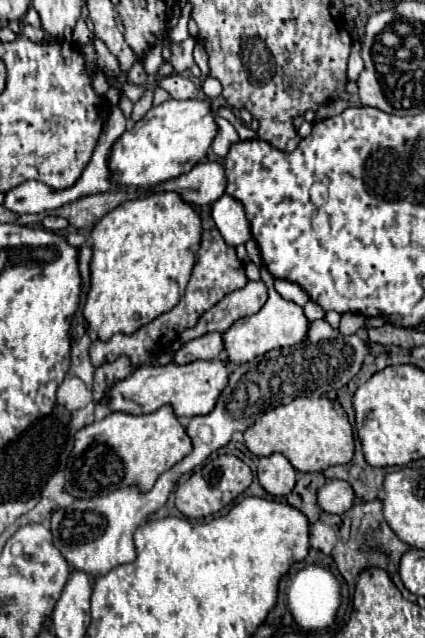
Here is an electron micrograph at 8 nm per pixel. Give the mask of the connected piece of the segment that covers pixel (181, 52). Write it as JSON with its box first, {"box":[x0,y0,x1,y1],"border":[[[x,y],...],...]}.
{"box":[169,37,195,73],"border":[[[191,37],[179,45],[174,45],[169,41],[171,65],[175,67],[175,73],[181,73],[193,65],[193,45],[195,45],[195,39],[191,39]]]}

